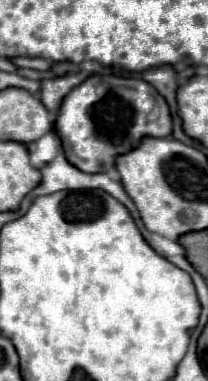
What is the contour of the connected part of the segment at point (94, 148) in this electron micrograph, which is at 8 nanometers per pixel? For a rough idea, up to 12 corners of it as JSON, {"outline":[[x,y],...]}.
{"outline":[[90,76],[56,122],[66,158],[108,172],[144,136],[172,136],[140,78]]}

